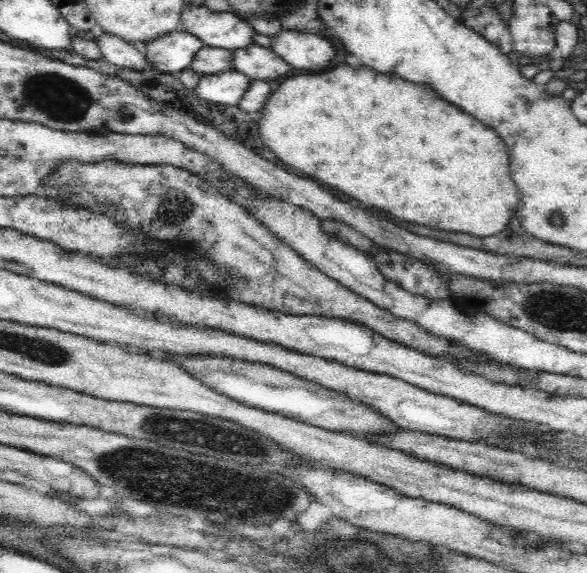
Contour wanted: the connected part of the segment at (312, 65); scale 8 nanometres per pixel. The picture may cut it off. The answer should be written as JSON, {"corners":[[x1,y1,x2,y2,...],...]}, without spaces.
{"corners":[[279,31,271,37,271,53,279,55,295,69,321,71,335,59,337,49,323,35,305,31]]}

